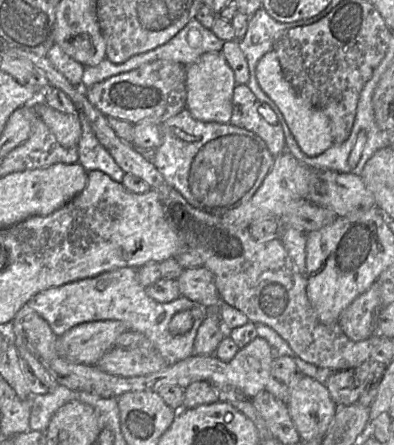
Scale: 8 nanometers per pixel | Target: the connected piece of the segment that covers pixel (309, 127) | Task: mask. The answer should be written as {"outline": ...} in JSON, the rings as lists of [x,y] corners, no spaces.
{"outline":[[[274,50],[266,53],[257,63],[256,77],[264,93],[277,105],[301,151],[313,157],[329,149],[334,140],[329,118],[321,111],[310,107],[286,79]]]}

